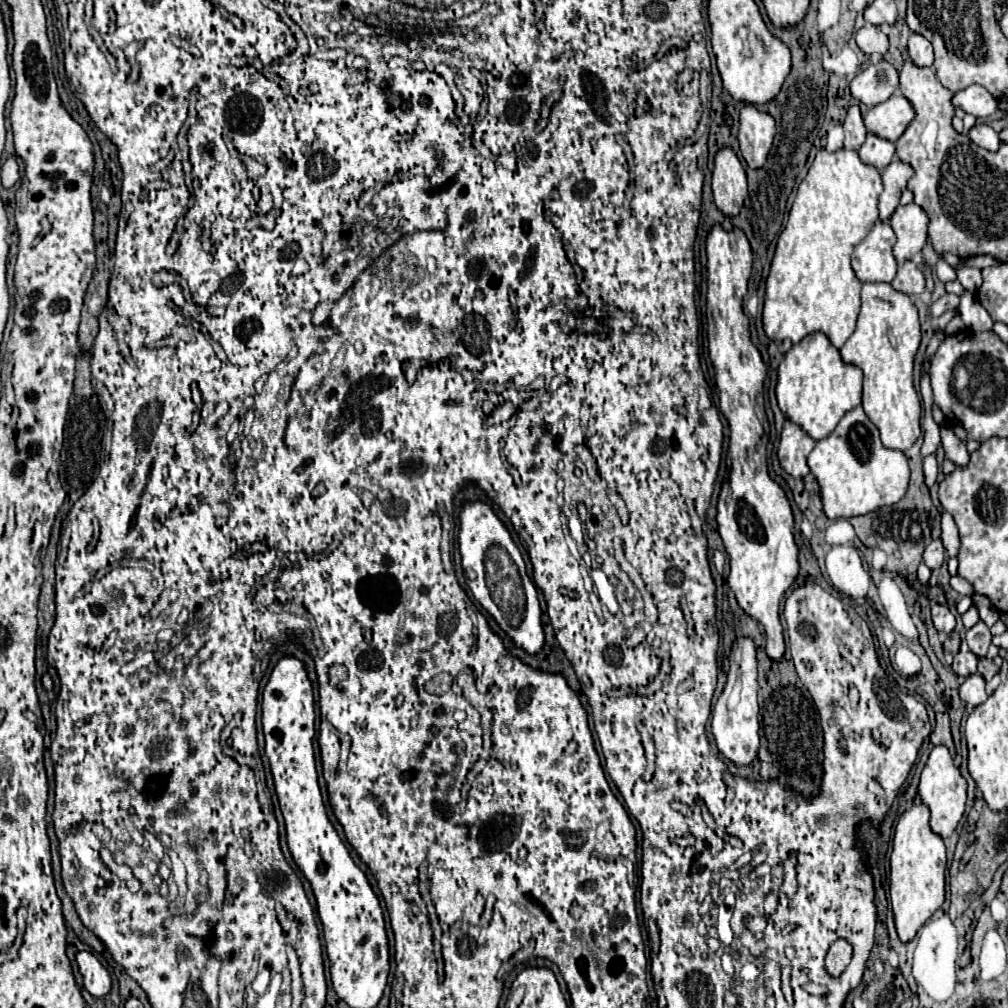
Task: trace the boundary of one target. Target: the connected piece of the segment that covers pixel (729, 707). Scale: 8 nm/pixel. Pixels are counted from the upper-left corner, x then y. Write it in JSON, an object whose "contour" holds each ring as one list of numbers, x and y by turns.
{"contour":[[740,637,732,645,730,673,722,695,718,697,712,711,712,735,718,751,738,767,750,765,760,747,760,721,758,721,758,681,756,681,756,647,748,637]]}

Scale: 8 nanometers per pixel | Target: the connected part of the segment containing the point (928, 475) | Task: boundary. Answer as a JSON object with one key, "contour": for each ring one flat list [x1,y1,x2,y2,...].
{"contour":[[932,453,924,459,924,479,928,487,936,483,936,475,938,475,938,461,936,461,936,453]]}

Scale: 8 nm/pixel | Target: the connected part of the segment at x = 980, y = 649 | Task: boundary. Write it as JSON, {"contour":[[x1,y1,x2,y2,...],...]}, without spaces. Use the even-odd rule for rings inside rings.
{"contour":[[980,619,974,627,966,629,966,643,968,643,970,651,972,651,976,657,984,657,984,655,986,655,990,641,992,641,990,629,986,627,986,623,984,623,982,619]]}

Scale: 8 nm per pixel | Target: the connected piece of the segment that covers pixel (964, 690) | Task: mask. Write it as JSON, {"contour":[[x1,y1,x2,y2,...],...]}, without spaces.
{"contour":[[980,673,966,677,966,681,960,685,960,699,968,705,968,707,976,707,980,703,984,703,988,699,986,693,986,681]]}

